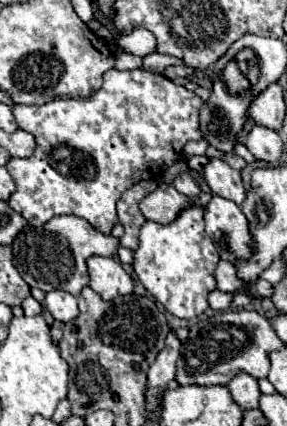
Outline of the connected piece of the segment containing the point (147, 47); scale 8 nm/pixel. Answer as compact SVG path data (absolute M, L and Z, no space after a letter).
M134 27L130 33L122 33L118 35L118 45L128 51L128 53L134 53L134 55L140 55L140 57L146 57L148 53L154 51L156 47L156 39L154 35L144 29L144 27Z

